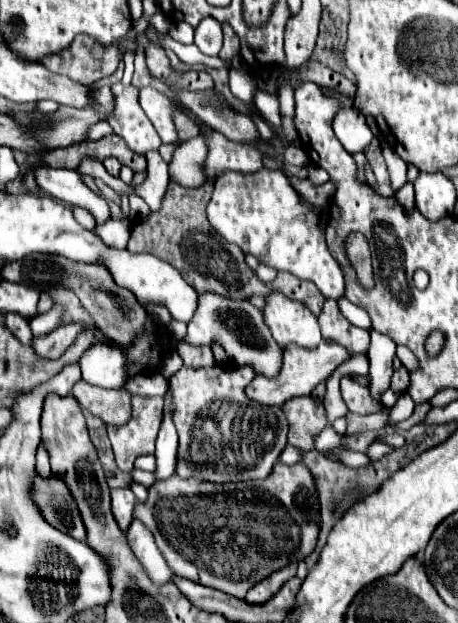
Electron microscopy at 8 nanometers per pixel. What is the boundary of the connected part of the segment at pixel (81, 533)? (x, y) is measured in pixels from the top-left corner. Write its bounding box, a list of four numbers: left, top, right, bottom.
[34,476,86,542]

